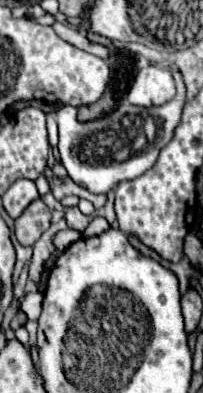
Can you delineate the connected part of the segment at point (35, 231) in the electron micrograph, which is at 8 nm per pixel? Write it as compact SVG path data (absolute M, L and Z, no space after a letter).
M38 198L34 200L20 218L16 218L16 238L22 246L32 246L44 230L50 226L50 210L48 206Z

